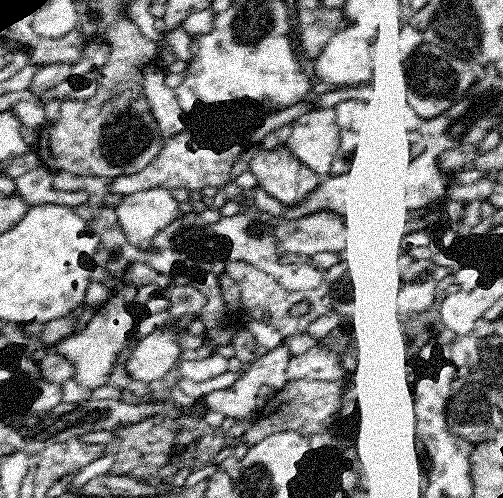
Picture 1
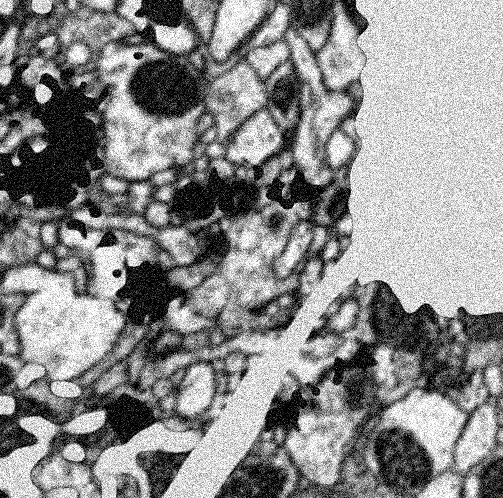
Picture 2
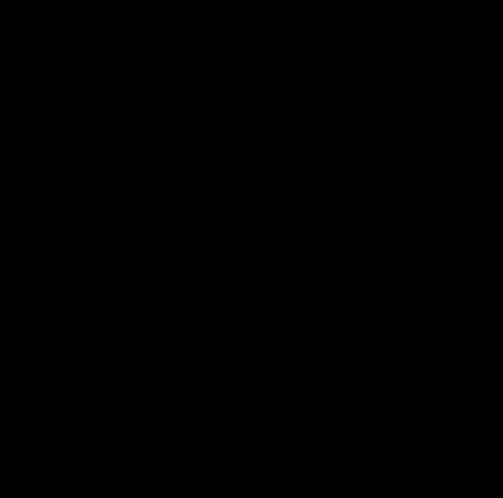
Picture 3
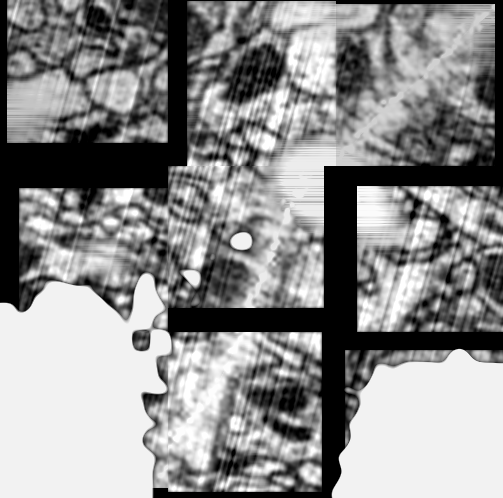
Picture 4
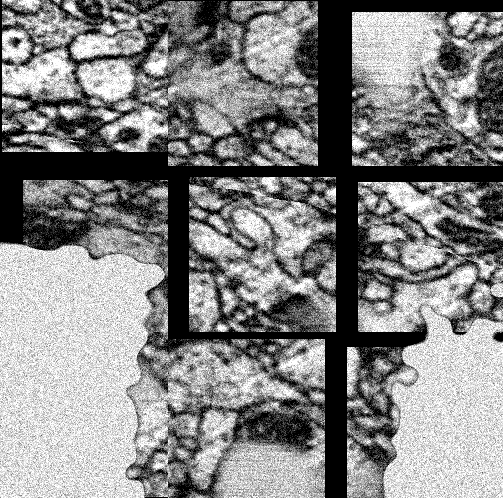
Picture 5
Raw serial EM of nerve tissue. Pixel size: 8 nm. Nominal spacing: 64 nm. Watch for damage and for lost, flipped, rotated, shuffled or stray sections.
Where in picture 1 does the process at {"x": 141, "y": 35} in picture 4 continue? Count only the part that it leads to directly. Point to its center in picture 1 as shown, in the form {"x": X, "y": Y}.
{"x": 479, "y": 327}

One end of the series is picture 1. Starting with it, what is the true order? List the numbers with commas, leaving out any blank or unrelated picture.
1, 5, 4, 2

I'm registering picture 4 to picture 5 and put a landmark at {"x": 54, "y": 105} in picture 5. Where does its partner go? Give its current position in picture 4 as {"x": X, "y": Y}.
{"x": 66, "y": 120}

